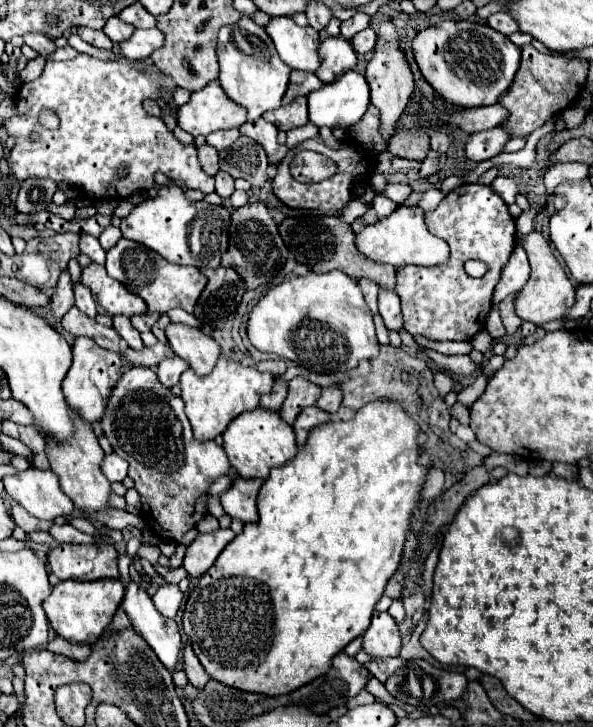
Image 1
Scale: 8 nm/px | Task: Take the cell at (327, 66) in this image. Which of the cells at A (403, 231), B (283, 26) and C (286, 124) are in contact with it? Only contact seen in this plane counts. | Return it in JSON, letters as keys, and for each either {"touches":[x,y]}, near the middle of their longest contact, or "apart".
{"A":"apart","B":{"touches":[319,58]},"C":"apart"}

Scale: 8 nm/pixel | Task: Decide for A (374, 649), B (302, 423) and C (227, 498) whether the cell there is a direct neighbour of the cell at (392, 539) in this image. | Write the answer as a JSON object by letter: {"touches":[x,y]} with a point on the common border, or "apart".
{"A":{"touches":[369,624]},"B":{"touches":[313,429]},"C":{"touches":[256,506]}}

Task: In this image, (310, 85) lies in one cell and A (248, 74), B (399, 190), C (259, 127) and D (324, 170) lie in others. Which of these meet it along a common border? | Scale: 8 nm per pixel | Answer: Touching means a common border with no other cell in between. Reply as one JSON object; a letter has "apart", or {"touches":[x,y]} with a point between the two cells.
{"A":{"touches":[286,87]},"B":"apart","C":"apart","D":"apart"}

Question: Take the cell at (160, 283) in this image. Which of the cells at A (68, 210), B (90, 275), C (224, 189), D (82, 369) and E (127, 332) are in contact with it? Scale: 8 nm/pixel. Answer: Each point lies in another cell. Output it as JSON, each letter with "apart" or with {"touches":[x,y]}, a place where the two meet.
{"A":"apart","B":{"touches":[125,287]},"C":"apart","D":"apart","E":"apart"}

